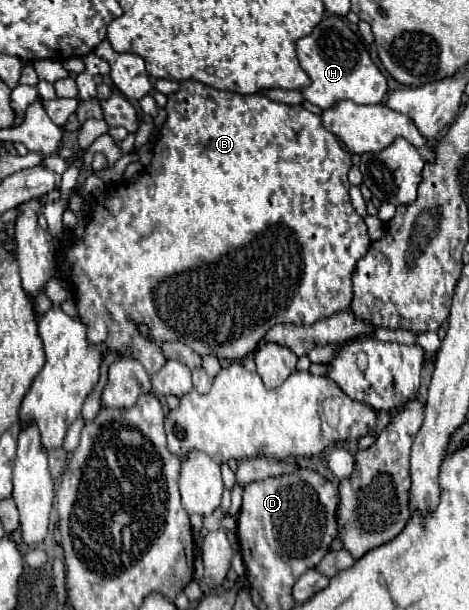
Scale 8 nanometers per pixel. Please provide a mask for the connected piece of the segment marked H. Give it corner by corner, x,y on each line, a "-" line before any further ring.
325,17
311,35
297,41
297,55
303,71
311,77
311,85
301,93
307,101
321,109
331,109
339,101
355,101
359,105
377,105
383,103
387,95
387,77
371,61
361,39
349,29
349,25
337,17

